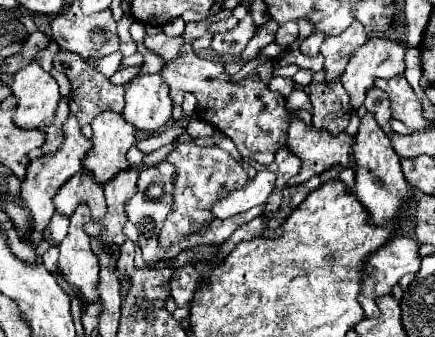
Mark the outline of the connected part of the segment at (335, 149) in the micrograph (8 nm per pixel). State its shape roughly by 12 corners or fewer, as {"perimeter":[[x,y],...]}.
{"perimeter":[[303,120],[287,130],[301,170],[295,186],[331,166],[349,166],[353,136],[315,130]]}

